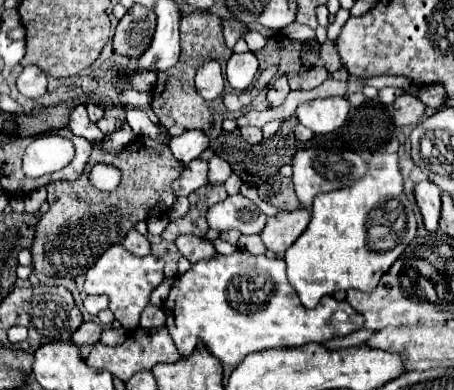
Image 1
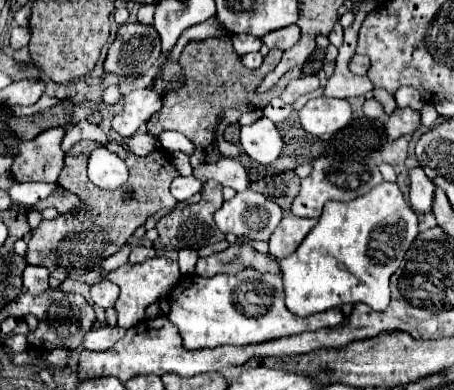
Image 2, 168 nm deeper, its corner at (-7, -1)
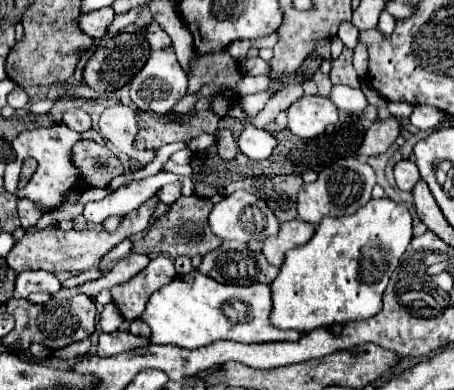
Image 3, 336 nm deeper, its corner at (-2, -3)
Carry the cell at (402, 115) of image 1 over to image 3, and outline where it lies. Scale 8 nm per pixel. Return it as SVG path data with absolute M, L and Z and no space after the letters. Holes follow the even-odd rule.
M388 117L384 121L374 121L366 131L358 153L362 153L362 155L386 153L388 147L398 139L398 135L400 135L400 121L396 117Z

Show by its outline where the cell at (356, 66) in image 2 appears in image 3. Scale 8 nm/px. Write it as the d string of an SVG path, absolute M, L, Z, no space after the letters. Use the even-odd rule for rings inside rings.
M358 43L354 49L354 69L358 77L364 77L368 73L368 53L366 53L366 45L362 43Z

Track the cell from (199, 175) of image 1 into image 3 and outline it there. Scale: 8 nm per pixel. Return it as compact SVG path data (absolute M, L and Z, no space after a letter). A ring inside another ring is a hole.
M176 181L172 185L164 185L156 195L162 203L174 203L178 197L182 197L182 183Z

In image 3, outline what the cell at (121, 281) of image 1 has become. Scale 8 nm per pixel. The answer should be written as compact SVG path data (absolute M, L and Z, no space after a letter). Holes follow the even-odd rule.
M154 257L146 269L126 283L112 287L112 301L120 309L124 321L134 321L142 317L146 303L152 293L168 285L176 277L174 263L168 257Z

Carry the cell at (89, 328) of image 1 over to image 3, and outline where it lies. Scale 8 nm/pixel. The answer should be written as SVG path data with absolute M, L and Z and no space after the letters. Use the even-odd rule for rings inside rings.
M114 331L114 333L102 333L98 337L98 355L100 357L112 357L130 349L136 349L138 345L142 345L144 341L134 337L128 331Z

